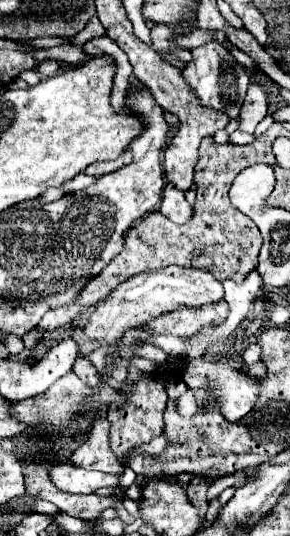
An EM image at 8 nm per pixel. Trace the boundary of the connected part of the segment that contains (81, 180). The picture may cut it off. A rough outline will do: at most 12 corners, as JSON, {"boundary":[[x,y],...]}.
{"boundary":[[79,173],[63,185],[65,191],[79,191],[89,187],[97,179]]}

